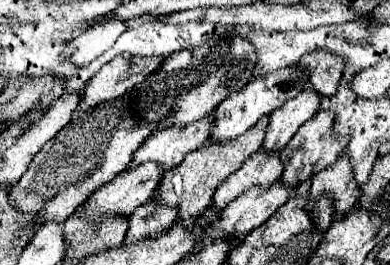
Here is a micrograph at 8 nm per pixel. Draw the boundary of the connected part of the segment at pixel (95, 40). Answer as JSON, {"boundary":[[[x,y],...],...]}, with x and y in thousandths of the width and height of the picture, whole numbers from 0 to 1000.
{"boundary":[[[310,72],[244,87],[203,140],[192,140],[192,155],[182,155],[182,177],[172,177],[172,223],[182,223],[182,238],[208,253],[228,245],[244,215],[269,200],[326,102],[331,87]]]}

